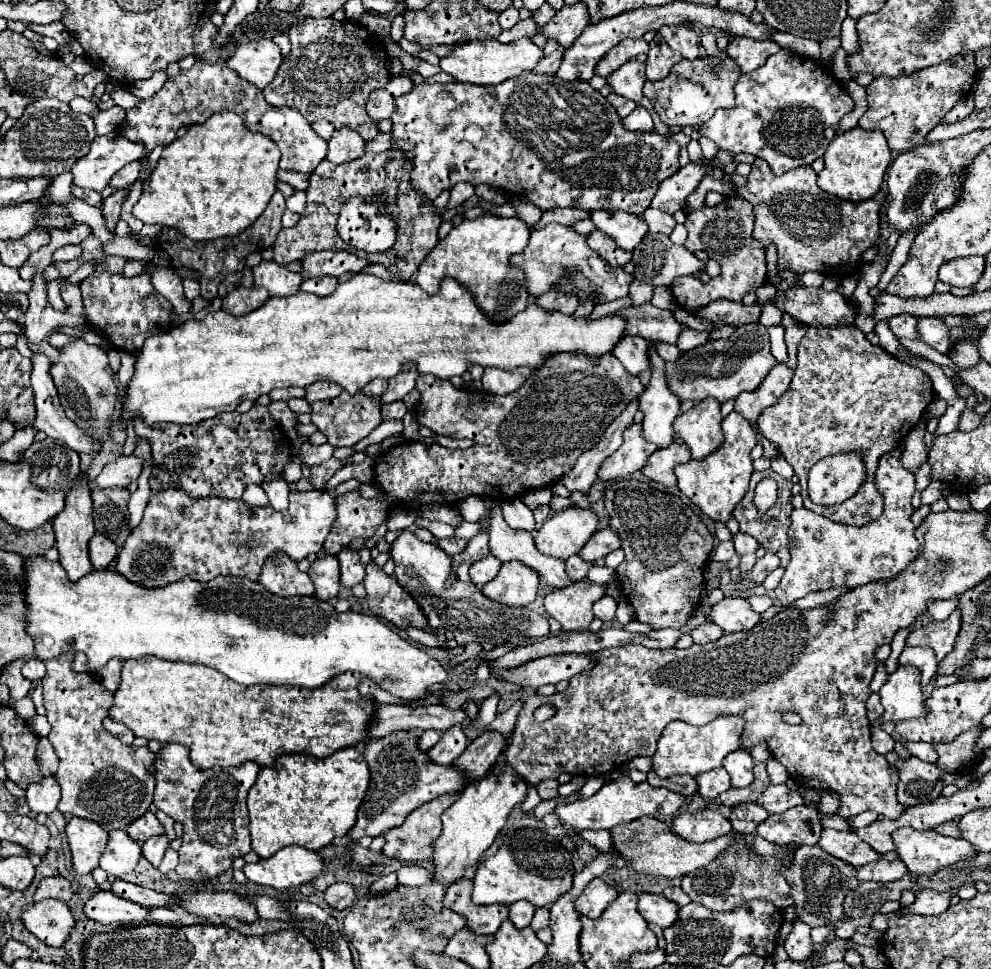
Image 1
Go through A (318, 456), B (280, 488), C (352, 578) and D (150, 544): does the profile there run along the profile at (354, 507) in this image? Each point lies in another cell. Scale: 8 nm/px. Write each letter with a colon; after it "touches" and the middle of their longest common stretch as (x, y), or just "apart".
A: apart
B: apart
C: touches (341, 549)
D: touches (333, 523)

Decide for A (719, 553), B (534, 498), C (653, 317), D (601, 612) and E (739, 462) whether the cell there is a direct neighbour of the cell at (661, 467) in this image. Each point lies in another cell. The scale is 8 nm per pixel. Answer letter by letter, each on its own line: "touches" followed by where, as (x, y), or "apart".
A: apart
B: apart
C: apart
D: apart
E: touches (675, 473)

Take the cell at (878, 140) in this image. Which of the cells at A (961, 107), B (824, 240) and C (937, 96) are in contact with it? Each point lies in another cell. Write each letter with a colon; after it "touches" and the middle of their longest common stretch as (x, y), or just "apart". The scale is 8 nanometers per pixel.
A: apart
B: touches (842, 198)
C: touches (877, 130)

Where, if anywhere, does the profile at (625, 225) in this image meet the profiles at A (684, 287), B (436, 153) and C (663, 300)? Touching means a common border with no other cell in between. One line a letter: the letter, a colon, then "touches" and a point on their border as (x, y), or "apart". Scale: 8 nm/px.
A: apart
B: touches (617, 210)
C: apart

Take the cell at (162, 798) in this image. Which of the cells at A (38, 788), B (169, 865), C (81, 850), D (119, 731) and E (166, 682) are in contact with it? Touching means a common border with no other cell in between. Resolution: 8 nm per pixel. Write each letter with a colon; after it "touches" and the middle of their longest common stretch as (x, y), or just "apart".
A: apart
B: touches (177, 863)
C: apart
D: apart
E: touches (190, 758)

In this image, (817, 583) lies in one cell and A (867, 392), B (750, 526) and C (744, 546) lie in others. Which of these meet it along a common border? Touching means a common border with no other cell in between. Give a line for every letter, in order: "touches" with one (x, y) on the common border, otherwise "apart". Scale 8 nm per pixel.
A: touches (881, 457)
B: touches (789, 525)
C: apart

